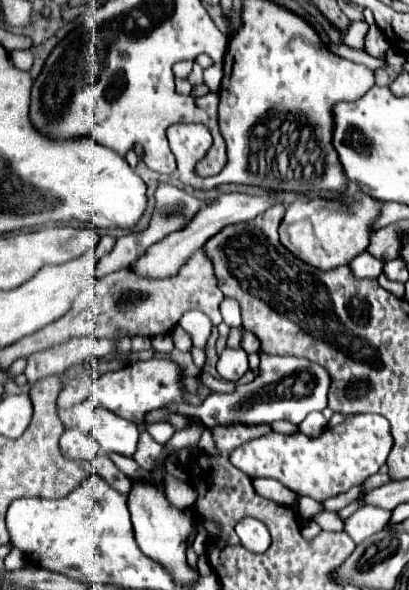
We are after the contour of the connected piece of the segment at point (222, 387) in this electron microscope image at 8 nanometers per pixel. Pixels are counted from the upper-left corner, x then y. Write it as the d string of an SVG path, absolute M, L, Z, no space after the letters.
M201 372L201 378L203 378L203 382L205 382L209 388L213 388L215 392L229 392L231 388L235 388L235 384L225 384L225 382L215 380L209 372Z

